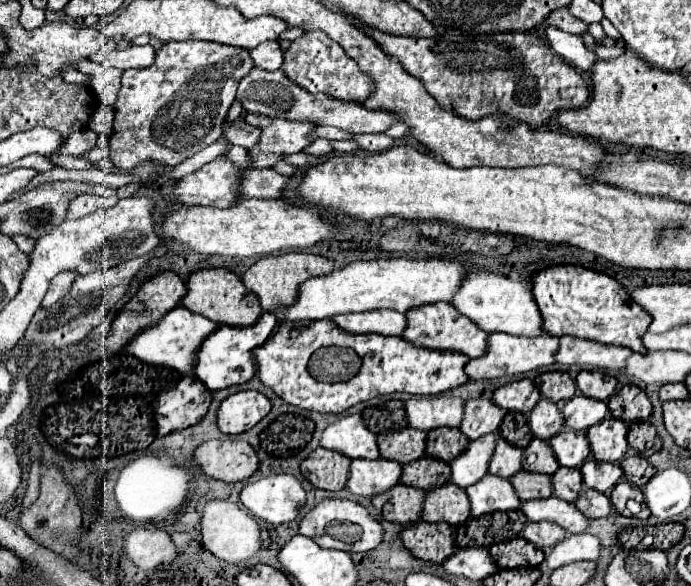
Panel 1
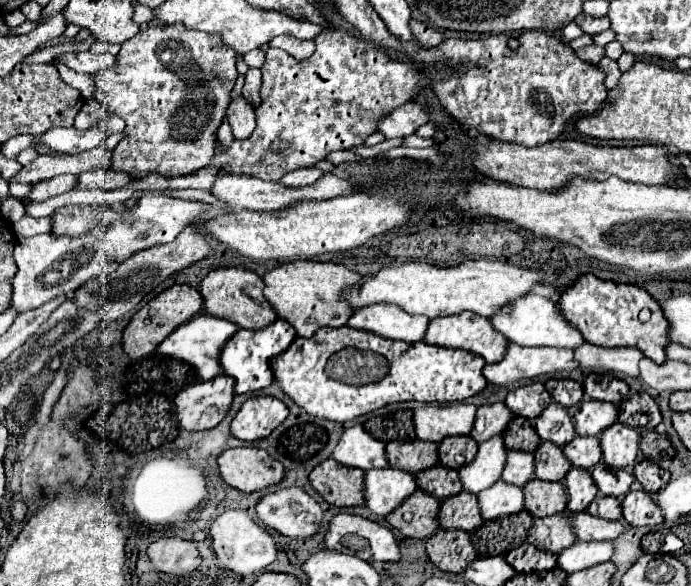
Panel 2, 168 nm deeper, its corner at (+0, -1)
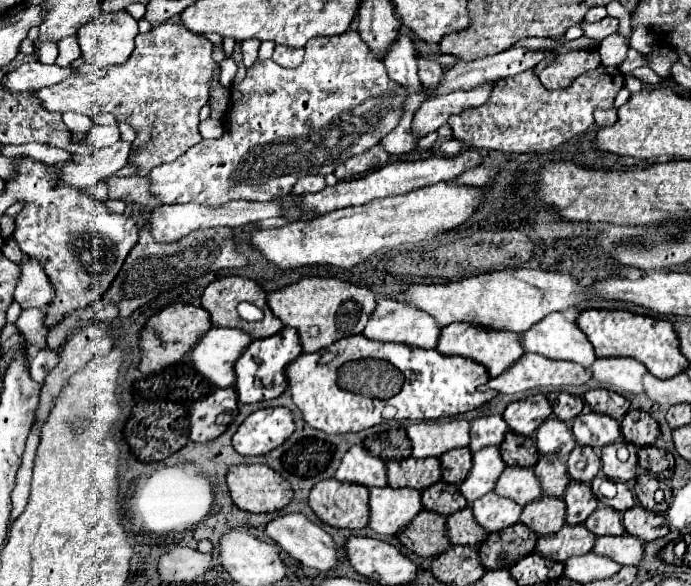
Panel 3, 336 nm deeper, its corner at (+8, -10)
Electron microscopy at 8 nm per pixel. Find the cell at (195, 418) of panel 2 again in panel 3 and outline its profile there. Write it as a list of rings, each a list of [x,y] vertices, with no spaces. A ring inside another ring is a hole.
[[[234,387],[216,389],[210,397],[190,407],[190,439],[206,443],[222,435],[238,415],[238,393]]]

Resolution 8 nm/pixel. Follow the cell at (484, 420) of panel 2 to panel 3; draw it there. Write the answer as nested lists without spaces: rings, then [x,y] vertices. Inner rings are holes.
[[[488,415],[488,417],[474,419],[470,425],[472,425],[470,429],[470,435],[472,435],[470,451],[472,453],[488,445],[500,445],[508,431],[508,425],[500,415]]]

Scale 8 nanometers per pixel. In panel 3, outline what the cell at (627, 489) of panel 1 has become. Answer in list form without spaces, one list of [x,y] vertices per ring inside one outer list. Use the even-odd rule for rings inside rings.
[[[636,505],[624,513],[624,527],[628,535],[634,535],[642,541],[654,541],[668,533],[668,523],[664,515],[646,511],[644,507]]]

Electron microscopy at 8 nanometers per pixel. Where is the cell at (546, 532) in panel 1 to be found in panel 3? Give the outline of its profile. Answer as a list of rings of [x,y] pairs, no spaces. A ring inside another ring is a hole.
[[[564,525],[554,535],[544,535],[536,543],[536,553],[546,559],[564,563],[574,555],[586,555],[592,551],[596,535],[590,533],[584,525]]]

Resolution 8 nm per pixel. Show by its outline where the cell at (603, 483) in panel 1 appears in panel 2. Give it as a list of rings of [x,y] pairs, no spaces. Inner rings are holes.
[[[598,464],[594,470],[592,470],[592,478],[598,486],[598,490],[606,496],[624,496],[634,480],[634,476],[628,472],[628,470],[618,470],[614,472],[612,468],[604,466],[604,464]]]

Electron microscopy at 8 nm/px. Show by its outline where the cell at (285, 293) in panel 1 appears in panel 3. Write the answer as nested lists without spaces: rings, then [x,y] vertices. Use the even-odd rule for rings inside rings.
[[[304,277],[294,285],[270,293],[268,305],[284,325],[300,331],[304,353],[314,353],[330,347],[342,337],[360,335],[374,313],[376,295],[366,287],[358,287],[336,277]]]

